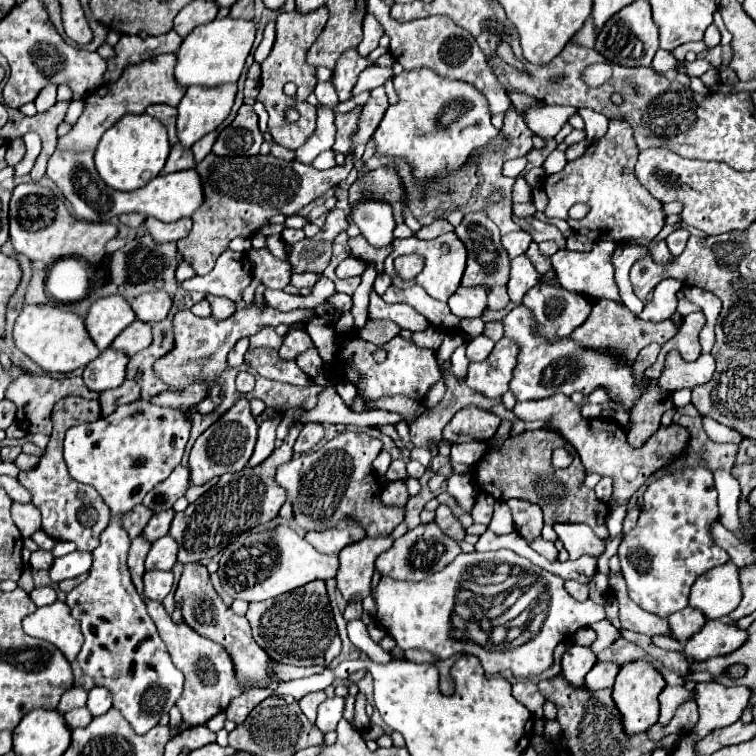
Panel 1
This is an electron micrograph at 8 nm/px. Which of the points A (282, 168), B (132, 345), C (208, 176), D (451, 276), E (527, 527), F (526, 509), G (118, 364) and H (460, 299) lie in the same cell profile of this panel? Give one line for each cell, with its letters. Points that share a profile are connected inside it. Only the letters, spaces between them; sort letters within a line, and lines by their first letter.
A C
B
D
E F
G
H

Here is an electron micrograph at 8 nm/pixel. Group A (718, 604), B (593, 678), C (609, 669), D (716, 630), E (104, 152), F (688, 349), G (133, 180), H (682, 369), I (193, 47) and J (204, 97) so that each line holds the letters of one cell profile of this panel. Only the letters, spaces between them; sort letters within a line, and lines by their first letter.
A
B C
D
E G
F
H
I
J

